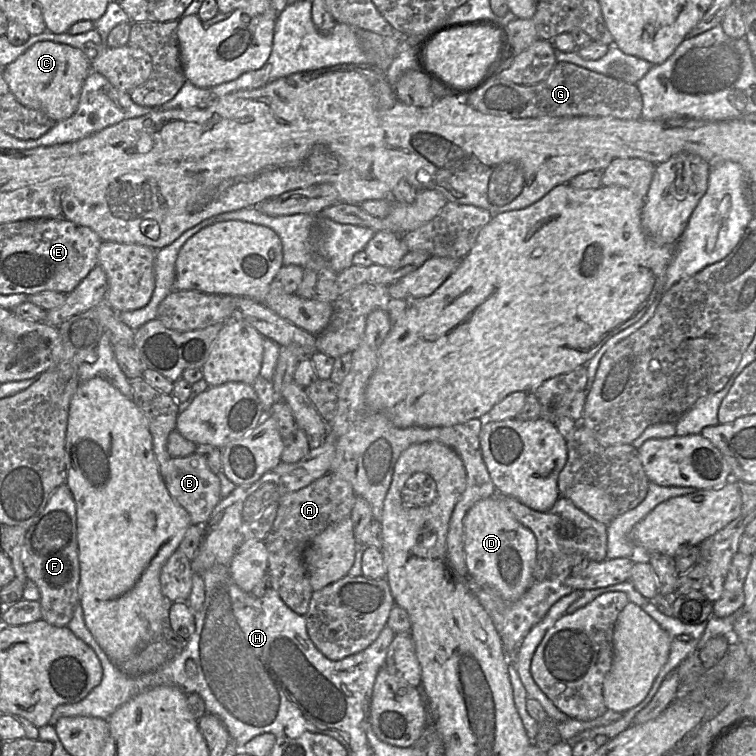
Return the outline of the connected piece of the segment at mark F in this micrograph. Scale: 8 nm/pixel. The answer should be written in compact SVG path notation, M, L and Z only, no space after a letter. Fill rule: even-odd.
M66 482L49 497L42 512L27 528L22 549L22 563L27 579L32 580L40 592L41 619L56 627L65 627L70 622L74 608L79 604L80 567L77 543L76 504Z

